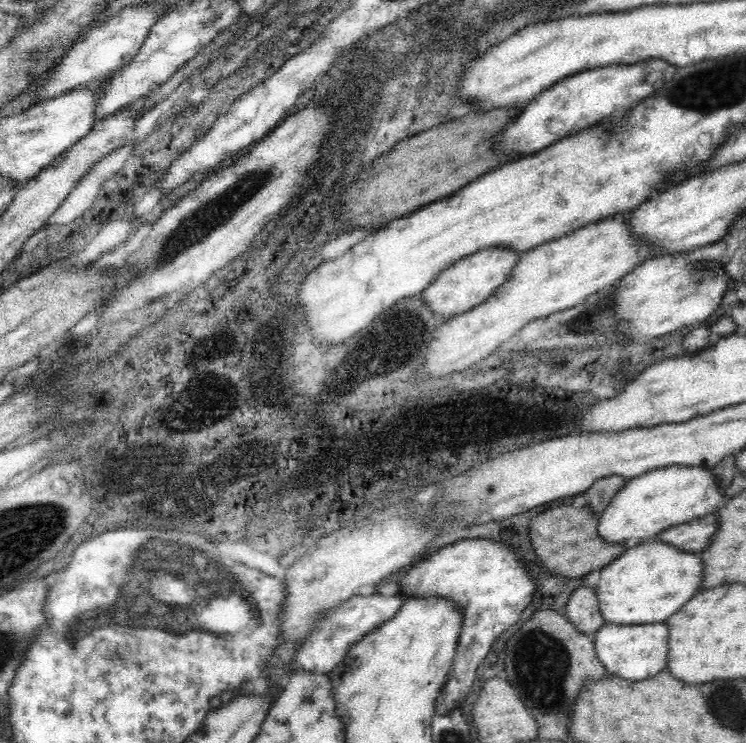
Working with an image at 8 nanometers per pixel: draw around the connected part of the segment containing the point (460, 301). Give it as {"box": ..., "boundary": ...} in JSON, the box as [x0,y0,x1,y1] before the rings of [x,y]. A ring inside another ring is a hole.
{"box":[421,246,522,316],"boundary":[[[488,246],[486,249],[478,250],[440,272],[432,284],[421,292],[422,298],[432,308],[434,314],[450,316],[450,314],[466,313],[486,302],[486,299],[509,279],[511,270],[519,261],[521,254],[522,252],[515,252],[509,246]]]}

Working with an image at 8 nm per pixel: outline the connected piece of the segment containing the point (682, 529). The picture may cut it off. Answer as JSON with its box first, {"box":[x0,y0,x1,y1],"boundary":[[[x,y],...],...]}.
{"box":[654,513,717,554],"boundary":[[[710,513],[702,518],[670,526],[656,534],[654,540],[670,543],[688,553],[700,554],[710,544],[717,529],[716,514]]]}

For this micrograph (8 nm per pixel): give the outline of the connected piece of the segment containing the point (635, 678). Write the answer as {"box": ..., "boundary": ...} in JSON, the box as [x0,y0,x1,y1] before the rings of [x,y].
{"box":[593,623,669,682],"boundary":[[[666,623],[604,624],[598,629],[593,644],[595,654],[605,666],[606,673],[627,680],[627,682],[644,682],[667,669],[669,640]]]}

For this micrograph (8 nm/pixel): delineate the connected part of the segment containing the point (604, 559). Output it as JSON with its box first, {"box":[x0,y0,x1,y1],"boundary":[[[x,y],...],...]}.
{"box":[530,504,626,578],"boundary":[[[572,504],[560,505],[546,510],[530,522],[530,540],[534,552],[540,558],[540,566],[552,572],[554,576],[578,578],[588,575],[588,572],[608,566],[618,558],[626,548],[626,542],[611,544],[597,534],[600,512],[590,510],[587,505],[581,507]]]}

